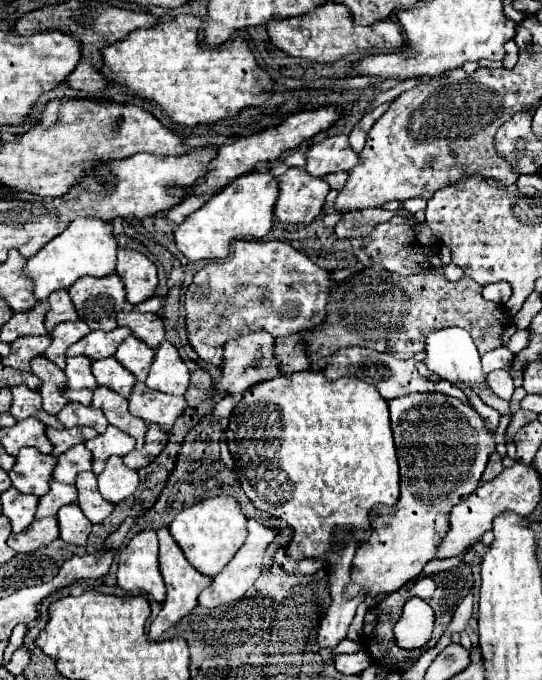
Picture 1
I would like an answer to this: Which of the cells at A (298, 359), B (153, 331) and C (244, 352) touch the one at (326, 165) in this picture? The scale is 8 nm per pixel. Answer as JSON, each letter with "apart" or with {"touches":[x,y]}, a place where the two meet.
{"A":"apart","B":"apart","C":"apart"}

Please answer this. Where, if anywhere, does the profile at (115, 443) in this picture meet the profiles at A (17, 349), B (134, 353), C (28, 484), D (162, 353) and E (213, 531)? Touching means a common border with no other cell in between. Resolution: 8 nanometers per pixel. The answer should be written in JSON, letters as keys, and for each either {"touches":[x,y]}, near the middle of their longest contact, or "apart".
{"A":"apart","B":"apart","C":"apart","D":"apart","E":"apart"}

